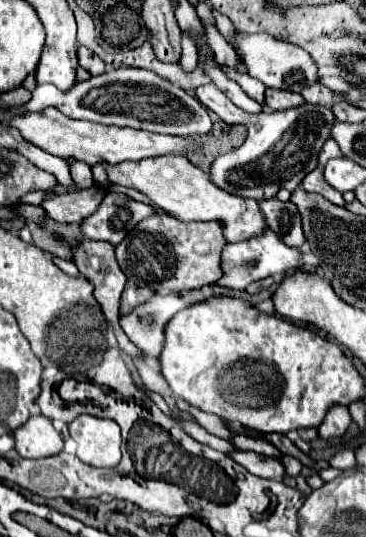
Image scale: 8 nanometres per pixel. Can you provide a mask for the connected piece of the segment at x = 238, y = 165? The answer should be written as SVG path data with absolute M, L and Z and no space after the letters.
M214 83L196 87L196 99L204 107L214 111L222 121L246 125L248 135L244 143L238 149L218 156L212 163L210 175L212 181L224 191L256 201L276 197L280 189L296 191L302 179L318 167L318 153L322 145L330 139L330 129L336 123L330 107L320 107L314 103L304 103L272 113L248 113L236 107Z

